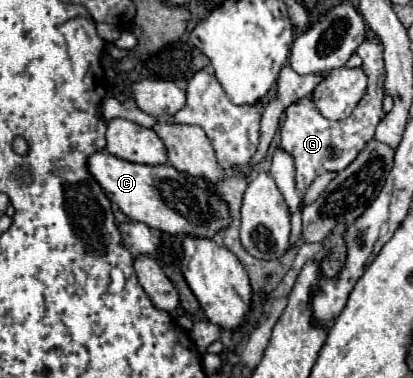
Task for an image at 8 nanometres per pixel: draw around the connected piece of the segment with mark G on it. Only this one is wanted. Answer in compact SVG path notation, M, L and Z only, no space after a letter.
M364 41L356 55L362 59L362 71L368 77L368 87L356 109L350 113L350 117L342 121L330 121L324 115L320 115L318 107L314 105L312 93L302 97L300 101L292 103L286 109L286 119L280 125L280 137L282 137L282 149L292 153L296 161L296 185L300 191L308 189L308 185L322 173L340 173L358 157L358 153L364 149L364 145L374 137L374 129L378 121L382 121L382 99L384 99L384 63L382 63L382 47L378 43Z

